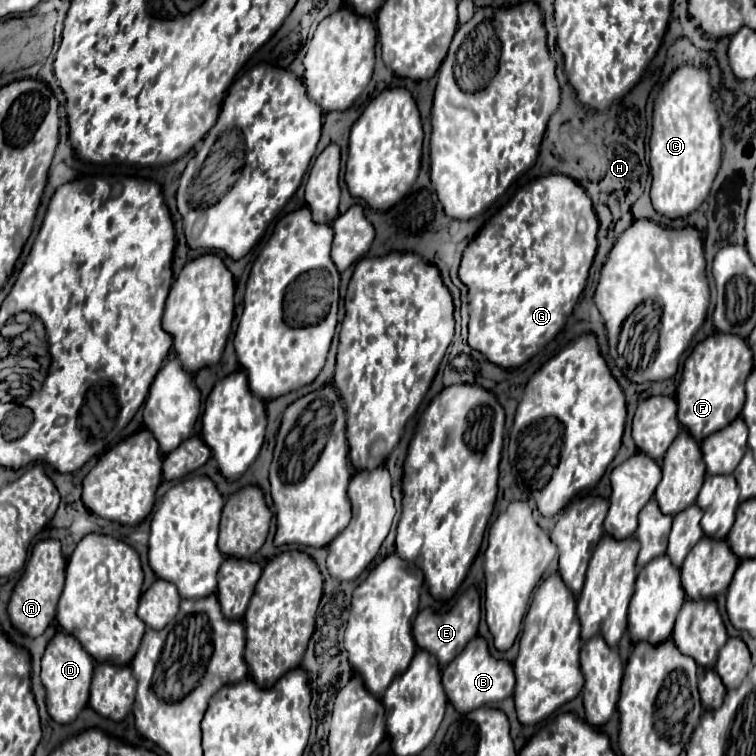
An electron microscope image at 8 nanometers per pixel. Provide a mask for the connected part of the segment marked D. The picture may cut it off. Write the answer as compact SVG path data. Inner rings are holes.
M59 631L47 643L45 655L41 659L41 681L47 689L47 711L57 723L71 723L77 713L87 705L93 667L95 659L89 657L85 649L81 649L81 643L73 635Z

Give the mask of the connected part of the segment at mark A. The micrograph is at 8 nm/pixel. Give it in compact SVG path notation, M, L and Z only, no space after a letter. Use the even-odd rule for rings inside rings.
M45 539L35 543L31 557L25 565L25 571L11 593L11 601L7 607L11 623L21 633L29 637L39 637L47 629L47 625L55 619L55 609L59 595L63 591L63 583L65 583L65 557L61 553L61 543L57 539Z

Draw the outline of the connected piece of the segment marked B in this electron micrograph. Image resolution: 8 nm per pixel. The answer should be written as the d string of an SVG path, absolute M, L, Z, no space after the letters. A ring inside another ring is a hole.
M479 635L467 643L467 647L443 669L441 675L443 675L445 695L459 713L469 713L477 707L483 707L485 703L501 701L513 695L513 687L515 687L513 665L505 659L495 659L489 653L487 641Z

